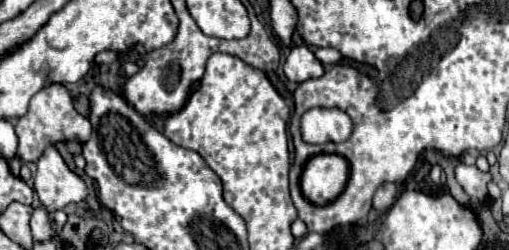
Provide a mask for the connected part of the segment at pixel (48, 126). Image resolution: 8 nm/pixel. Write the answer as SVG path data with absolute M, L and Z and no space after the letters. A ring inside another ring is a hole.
M50 83L32 97L28 113L20 117L16 123L16 135L18 135L16 157L20 157L26 163L34 163L42 157L48 145L56 145L60 141L72 141L72 139L78 143L86 143L90 139L90 133L92 133L92 125L86 117L82 117L74 109L70 91L62 83Z

